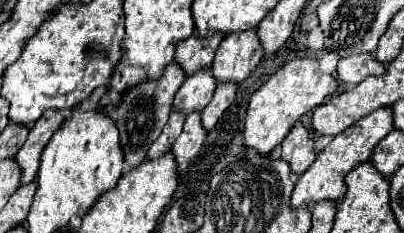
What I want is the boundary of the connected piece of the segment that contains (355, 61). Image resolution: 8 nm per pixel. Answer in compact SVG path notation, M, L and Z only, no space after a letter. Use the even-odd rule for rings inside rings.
M359 54L341 58L337 64L337 78L343 84L359 84L369 76L385 74L385 66L379 64L373 54Z

